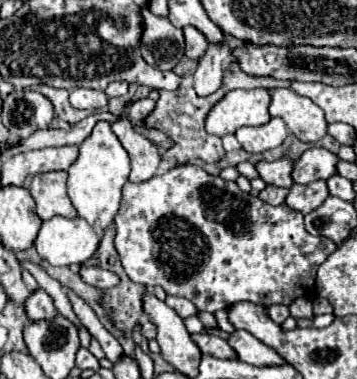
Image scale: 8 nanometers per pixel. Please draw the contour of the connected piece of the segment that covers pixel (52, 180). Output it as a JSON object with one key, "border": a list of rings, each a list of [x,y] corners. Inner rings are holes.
{"border":[[[49,171],[49,173],[35,175],[29,191],[37,203],[37,215],[43,221],[55,215],[77,217],[77,211],[67,195],[67,173],[65,171]]]}

